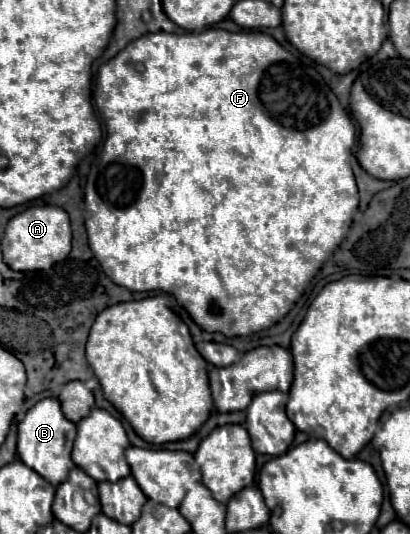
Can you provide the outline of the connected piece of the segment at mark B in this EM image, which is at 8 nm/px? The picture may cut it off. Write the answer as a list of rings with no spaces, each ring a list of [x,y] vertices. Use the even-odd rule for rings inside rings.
[[[47,397],[47,399],[41,399],[35,407],[31,407],[25,419],[19,423],[17,453],[27,467],[35,469],[45,481],[57,487],[67,479],[67,473],[73,467],[73,461],[71,461],[73,441],[75,441],[75,425],[67,421],[67,417],[63,417],[59,399]]]

